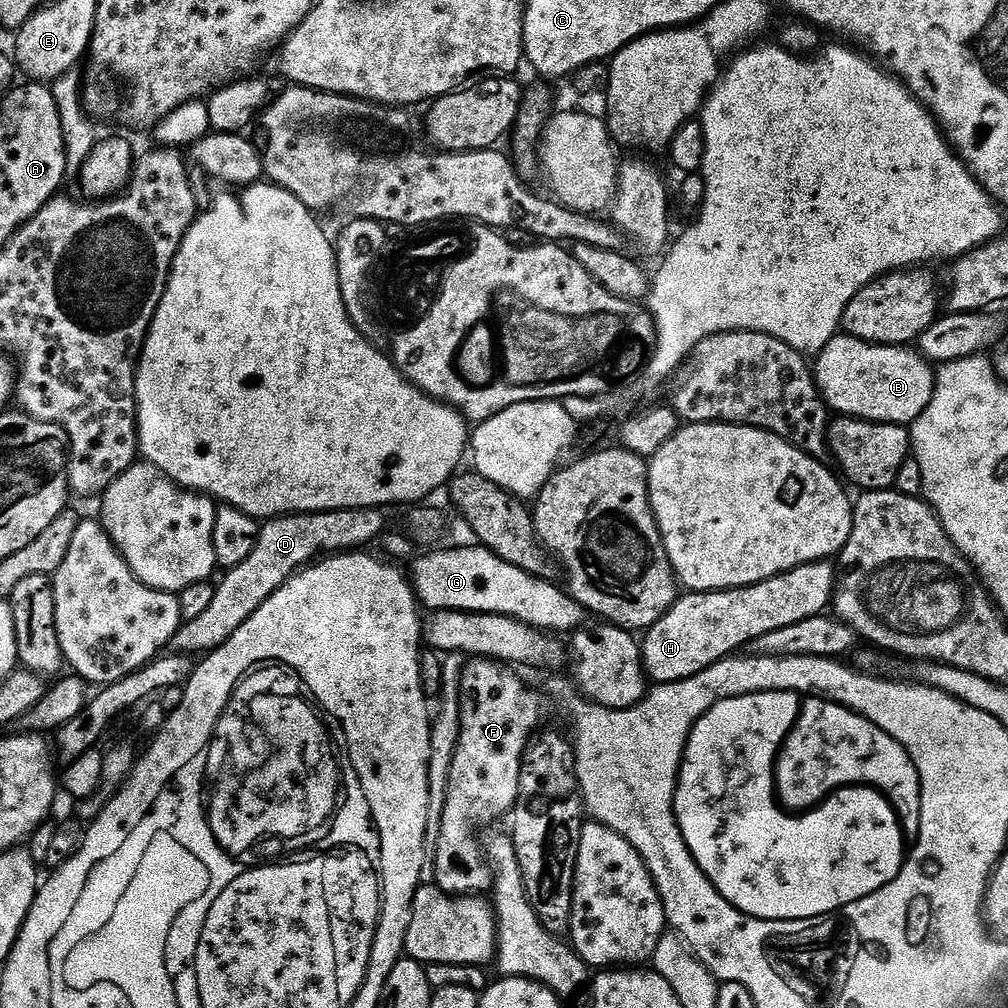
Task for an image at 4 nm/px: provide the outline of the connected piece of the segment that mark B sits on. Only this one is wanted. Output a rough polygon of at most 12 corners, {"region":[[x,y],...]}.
{"region":[[837,334],[815,357],[834,413],[911,425],[930,402],[919,351]]}

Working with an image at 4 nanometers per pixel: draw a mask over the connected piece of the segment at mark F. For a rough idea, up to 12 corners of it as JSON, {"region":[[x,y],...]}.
{"region":[[512,670],[463,673],[435,887],[481,895],[476,834],[513,811],[544,716]]}

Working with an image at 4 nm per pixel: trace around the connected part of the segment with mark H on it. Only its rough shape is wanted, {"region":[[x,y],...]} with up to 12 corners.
{"region":[[838,568],[688,592],[642,636],[649,681],[676,684],[751,640],[821,615]]}

